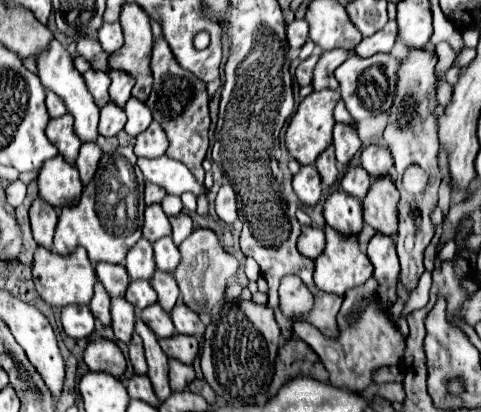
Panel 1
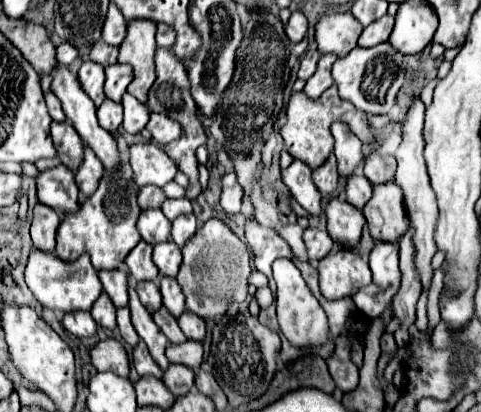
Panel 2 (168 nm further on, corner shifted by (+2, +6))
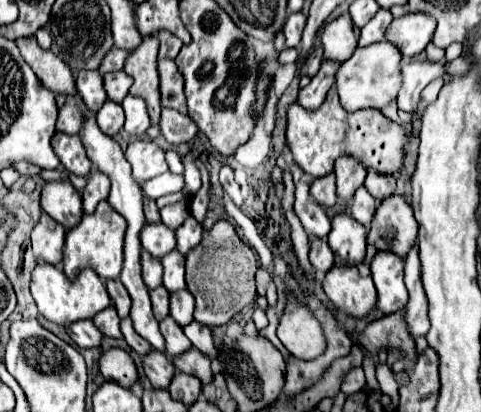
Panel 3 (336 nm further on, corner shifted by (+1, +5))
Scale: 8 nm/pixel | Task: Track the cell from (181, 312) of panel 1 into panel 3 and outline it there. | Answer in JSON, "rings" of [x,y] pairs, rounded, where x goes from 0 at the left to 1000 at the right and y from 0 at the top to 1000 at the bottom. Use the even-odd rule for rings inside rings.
{"rings":[[[401,779],[401,784],[393,784],[389,794],[380,794],[380,803],[385,803],[385,813],[393,818],[393,828],[401,833],[401,842],[414,847],[418,857],[439,862],[439,857],[451,852],[447,837],[443,837],[443,823],[439,823],[439,799],[430,799],[426,789]]]}

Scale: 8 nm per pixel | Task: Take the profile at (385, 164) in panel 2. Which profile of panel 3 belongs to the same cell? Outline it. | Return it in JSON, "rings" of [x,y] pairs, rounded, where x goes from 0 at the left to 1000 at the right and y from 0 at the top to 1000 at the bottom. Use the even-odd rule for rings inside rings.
{"rings":[[[767,410],[763,434],[759,434],[759,454],[784,488],[792,488],[792,483],[821,468],[821,425],[788,425],[788,415]]]}

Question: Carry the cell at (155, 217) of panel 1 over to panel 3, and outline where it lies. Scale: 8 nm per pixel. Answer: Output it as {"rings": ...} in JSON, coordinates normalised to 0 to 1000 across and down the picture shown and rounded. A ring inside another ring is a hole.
{"rings":[[[335,536],[306,541],[293,561],[293,595],[301,609],[310,609],[326,629],[335,629],[356,604],[364,604],[364,566],[347,546],[339,546]]]}

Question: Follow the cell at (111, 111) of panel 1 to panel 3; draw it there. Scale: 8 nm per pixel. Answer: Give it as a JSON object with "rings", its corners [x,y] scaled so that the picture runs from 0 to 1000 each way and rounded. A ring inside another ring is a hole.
{"rings":[[[218,245],[218,255],[202,269],[202,303],[210,308],[210,318],[227,333],[243,328],[256,308],[256,260],[247,250],[235,245]]]}

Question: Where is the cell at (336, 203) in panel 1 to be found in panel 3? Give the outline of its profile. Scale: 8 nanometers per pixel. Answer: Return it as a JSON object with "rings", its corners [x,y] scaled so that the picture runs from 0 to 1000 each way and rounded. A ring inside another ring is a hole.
{"rings":[[[701,517],[688,532],[684,600],[692,604],[701,643],[746,643],[759,629],[763,556],[721,517]]]}

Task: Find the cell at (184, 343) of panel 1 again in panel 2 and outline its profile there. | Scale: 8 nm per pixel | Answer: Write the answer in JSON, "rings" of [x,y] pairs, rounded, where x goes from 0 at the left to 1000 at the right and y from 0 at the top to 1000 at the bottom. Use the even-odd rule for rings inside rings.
{"rings":[[[391,825],[383,835],[353,835],[345,845],[345,864],[358,883],[383,883],[399,898],[416,893],[420,883],[420,869],[424,869],[424,850],[420,850],[420,835],[416,830],[403,830],[403,825]]]}

